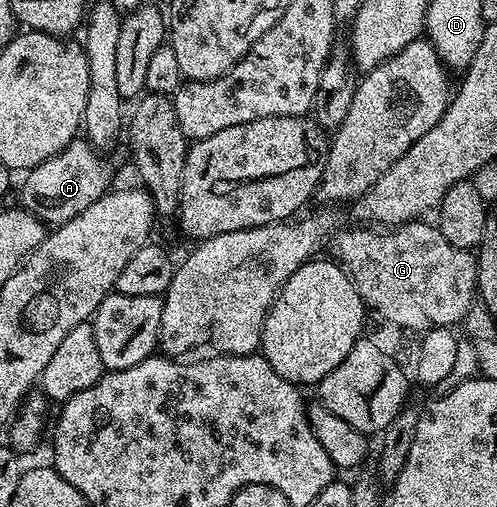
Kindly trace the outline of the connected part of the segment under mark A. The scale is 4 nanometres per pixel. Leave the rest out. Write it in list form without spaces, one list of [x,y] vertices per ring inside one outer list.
[[[74,139],[70,145],[63,147],[63,151],[59,151],[59,155],[51,155],[51,159],[39,163],[24,174],[25,182],[19,185],[20,208],[26,209],[28,213],[34,213],[49,227],[56,227],[75,219],[75,215],[79,215],[79,211],[87,211],[87,207],[91,207],[91,203],[95,203],[95,199],[99,199],[104,193],[110,192],[111,186],[114,184],[114,182],[112,183],[113,169],[101,157],[104,156],[88,141]]]

